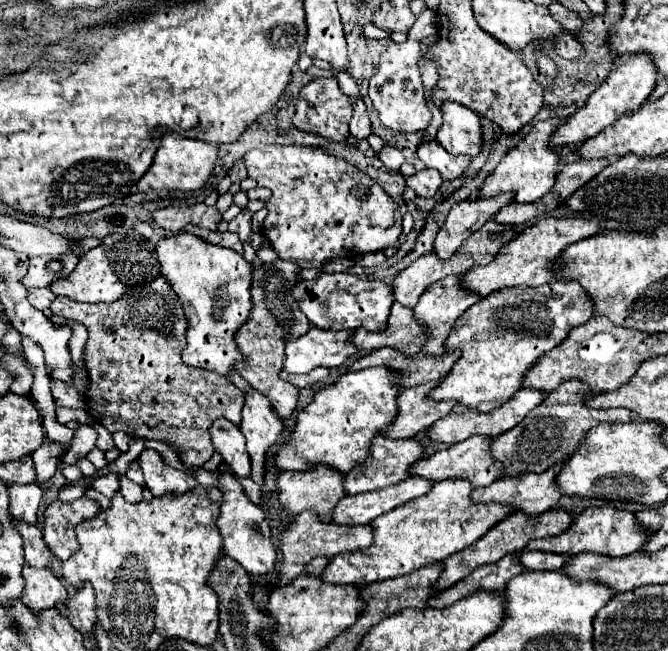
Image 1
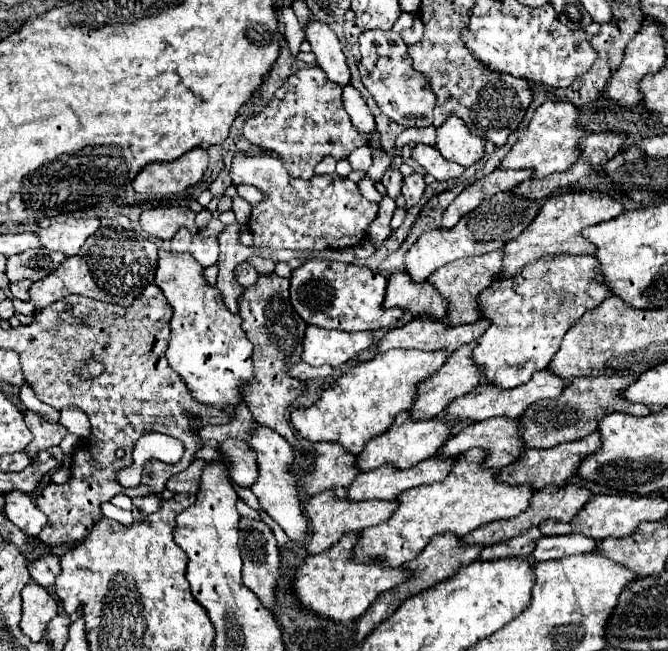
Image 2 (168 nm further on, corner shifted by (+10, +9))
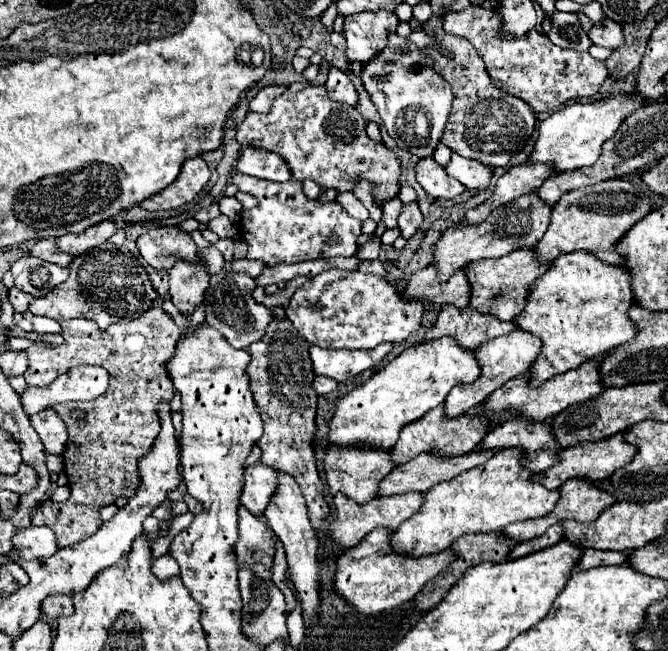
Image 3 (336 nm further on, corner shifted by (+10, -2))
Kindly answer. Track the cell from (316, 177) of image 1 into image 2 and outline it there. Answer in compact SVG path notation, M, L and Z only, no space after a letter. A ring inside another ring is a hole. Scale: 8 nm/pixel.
M236 155L234 163L230 167L230 177L234 183L246 183L254 185L262 191L262 201L252 207L250 215L250 231L254 237L254 247L258 249L344 249L344 247L354 247L364 239L366 227L376 219L378 215L378 205L370 203L364 199L358 191L358 185L334 175L322 175L322 177L312 177L310 181L304 179L294 179L288 175L284 169L282 161L272 155Z

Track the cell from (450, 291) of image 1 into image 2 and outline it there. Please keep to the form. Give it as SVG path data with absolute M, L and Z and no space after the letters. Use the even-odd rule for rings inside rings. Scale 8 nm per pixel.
M502 249L480 255L480 257L466 257L466 259L452 261L452 263L440 267L436 273L432 273L430 283L434 283L436 289L440 291L440 295L450 303L444 323L450 327L456 327L456 325L474 323L474 321L482 319L482 313L478 309L478 293L482 293L482 289L490 287L490 283L496 281L500 275L502 275Z

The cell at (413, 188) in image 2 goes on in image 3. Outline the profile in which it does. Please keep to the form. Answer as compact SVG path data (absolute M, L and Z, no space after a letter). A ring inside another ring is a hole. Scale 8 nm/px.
M418 202L404 204L402 214L400 214L400 218L398 218L398 228L400 228L402 236L408 240L416 230L420 230L422 220L424 220L424 216L422 216L422 212L420 212L420 208L418 208Z

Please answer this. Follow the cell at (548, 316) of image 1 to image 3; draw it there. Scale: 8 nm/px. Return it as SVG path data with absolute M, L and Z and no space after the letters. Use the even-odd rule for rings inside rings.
M570 252L552 260L548 270L530 284L526 306L514 318L516 330L530 332L542 340L542 350L530 366L528 386L542 386L548 378L630 342L634 324L630 324L626 310L632 302L630 282L622 268L602 264L588 252Z

